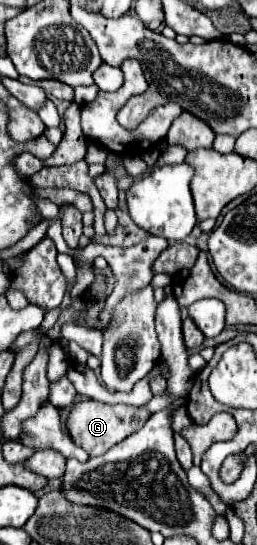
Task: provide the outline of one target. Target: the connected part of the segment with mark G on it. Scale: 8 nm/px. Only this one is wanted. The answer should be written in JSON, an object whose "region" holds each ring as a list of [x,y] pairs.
{"region":[[[82,400],[72,406],[66,426],[68,426],[74,442],[78,442],[78,446],[82,444],[82,448],[90,456],[100,456],[100,454],[108,452],[120,440],[130,436],[134,430],[138,430],[142,426],[142,422],[146,422],[146,418],[148,418],[148,412],[144,408],[126,406],[126,404],[104,404],[104,402],[96,402],[96,400]]]}

